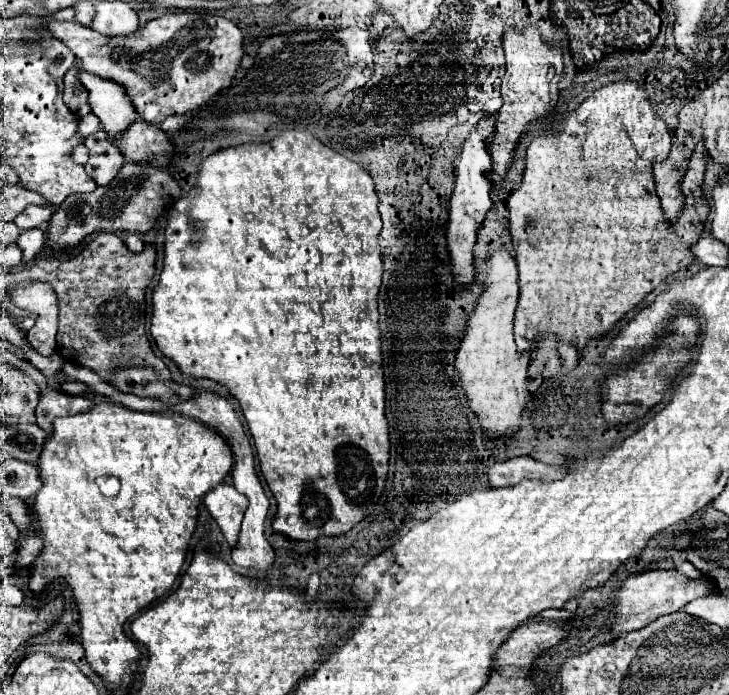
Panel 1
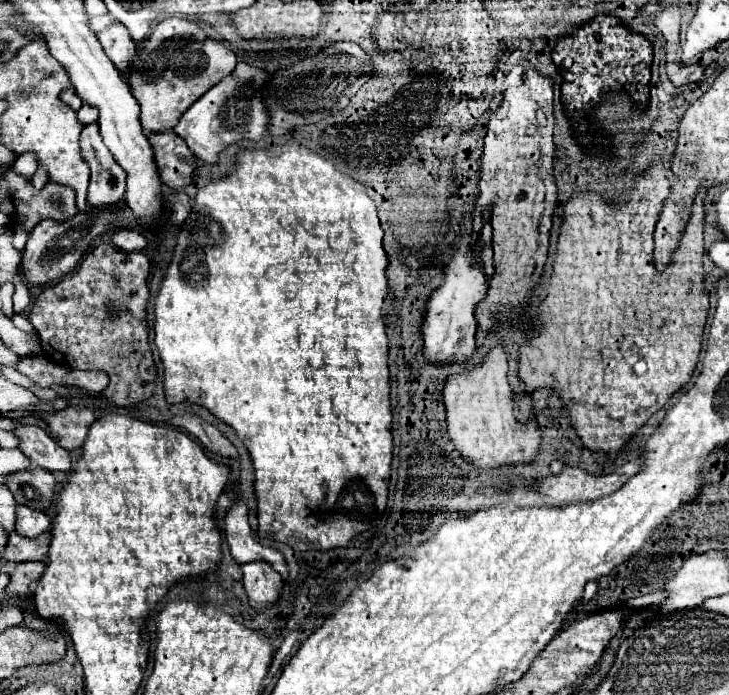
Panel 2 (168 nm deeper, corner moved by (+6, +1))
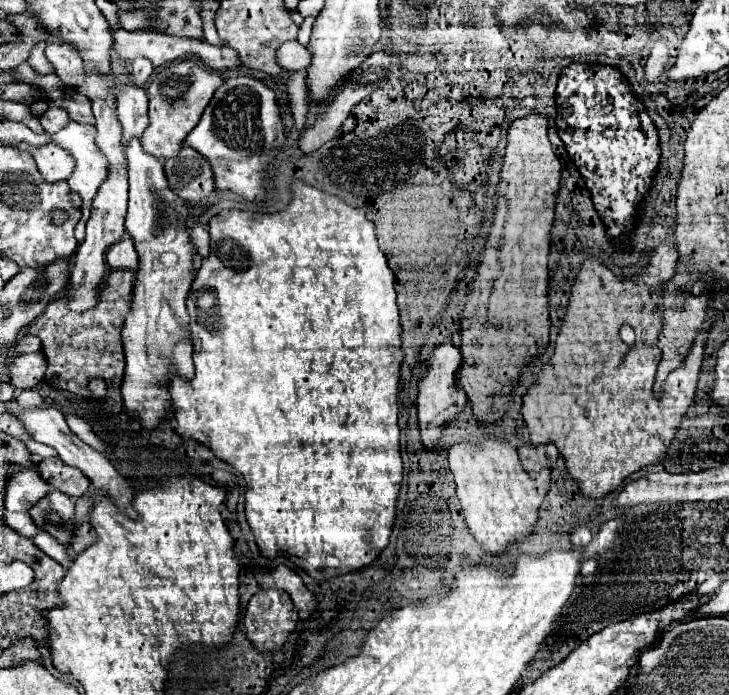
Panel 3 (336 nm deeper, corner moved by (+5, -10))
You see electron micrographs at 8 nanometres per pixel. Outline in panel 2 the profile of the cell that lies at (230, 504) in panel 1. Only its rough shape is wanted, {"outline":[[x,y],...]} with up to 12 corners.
{"outline":[[233,501],[223,533],[237,563],[267,561],[287,579],[287,565],[273,547],[251,537],[247,505]]}

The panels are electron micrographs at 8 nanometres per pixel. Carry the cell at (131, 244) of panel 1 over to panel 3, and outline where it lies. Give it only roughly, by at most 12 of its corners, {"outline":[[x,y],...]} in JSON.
{"outline":[[122,238],[106,252],[106,262],[118,270],[136,272],[138,254],[132,238]]}

